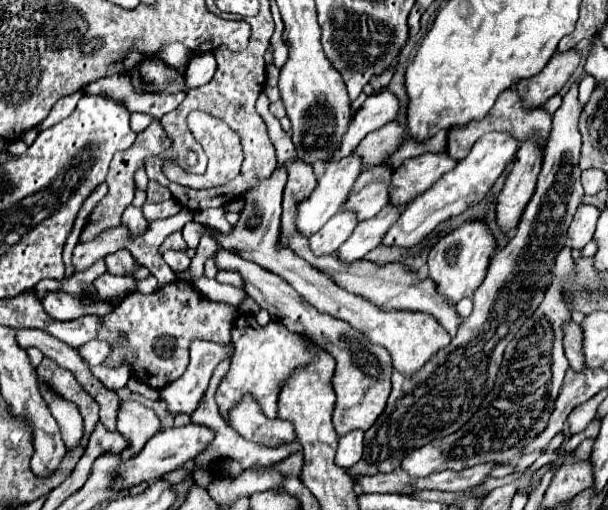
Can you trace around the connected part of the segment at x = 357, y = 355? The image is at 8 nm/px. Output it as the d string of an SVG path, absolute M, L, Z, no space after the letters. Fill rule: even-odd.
M219 249L213 255L213 261L215 261L217 269L237 271L243 277L243 289L247 291L247 295L251 299L255 299L259 303L259 307L267 309L271 313L271 317L275 317L283 325L287 325L287 329L291 329L295 333L303 333L303 335L319 341L319 345L327 343L327 351L337 361L335 375L331 379L333 389L337 393L337 405L333 411L335 431L339 437L353 429L367 431L375 423L375 419L383 413L383 409L387 405L387 397L391 393L393 365L391 365L387 349L367 341L367 337L363 337L363 333L353 329L347 321L319 313L315 307L311 307L307 301L303 301L299 297L299 293L295 293L295 289L291 289L291 285L287 285L287 281L283 281L275 273L259 267L257 263L247 261L241 255L227 251L227 249Z

